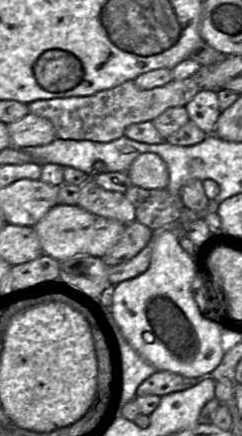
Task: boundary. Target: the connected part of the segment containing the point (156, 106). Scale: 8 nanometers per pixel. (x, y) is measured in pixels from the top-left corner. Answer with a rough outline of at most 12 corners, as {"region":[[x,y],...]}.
{"region":[[219,63],[152,89],[133,80],[35,100],[59,139],[110,142],[185,106]]}

